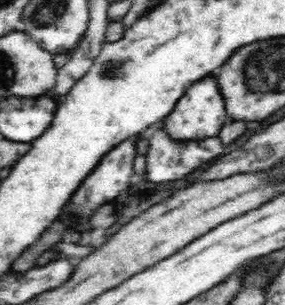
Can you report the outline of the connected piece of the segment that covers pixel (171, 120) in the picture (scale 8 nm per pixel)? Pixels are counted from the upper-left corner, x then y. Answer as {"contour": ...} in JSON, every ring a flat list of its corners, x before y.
{"contour":[[199,79,195,81,175,102,174,109,159,123,167,135,176,141,188,141,188,139,204,139,204,137,216,137,220,129,226,123,226,109,222,109,222,95,218,93,216,79]]}

